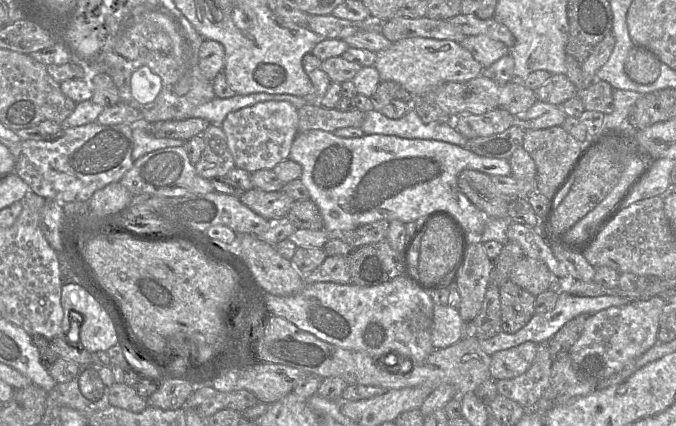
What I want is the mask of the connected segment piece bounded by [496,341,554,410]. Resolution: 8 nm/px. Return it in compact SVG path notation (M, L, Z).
M548 341L537 343L537 352L530 368L518 377L496 381L497 392L522 405L526 410L540 399L550 382L551 369L554 359L550 354Z

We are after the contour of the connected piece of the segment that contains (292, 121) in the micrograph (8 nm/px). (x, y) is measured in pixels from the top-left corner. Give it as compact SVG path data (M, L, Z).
M265 101L230 112L222 122L229 150L237 168L256 172L273 169L289 159L292 143L298 134L298 109L287 101Z

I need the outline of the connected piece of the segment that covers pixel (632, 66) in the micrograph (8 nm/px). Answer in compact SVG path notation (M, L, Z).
M634 45L629 51L624 68L629 78L641 85L654 83L660 76L659 58L650 50Z

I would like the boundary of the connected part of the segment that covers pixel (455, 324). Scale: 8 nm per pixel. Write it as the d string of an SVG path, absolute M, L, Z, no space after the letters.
M434 305L431 342L435 349L442 349L463 338L463 319L458 309L450 305Z

